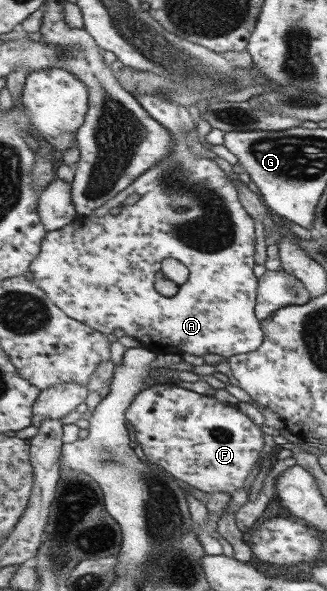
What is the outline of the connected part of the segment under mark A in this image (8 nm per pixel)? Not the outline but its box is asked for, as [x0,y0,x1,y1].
[31,93,264,359]

